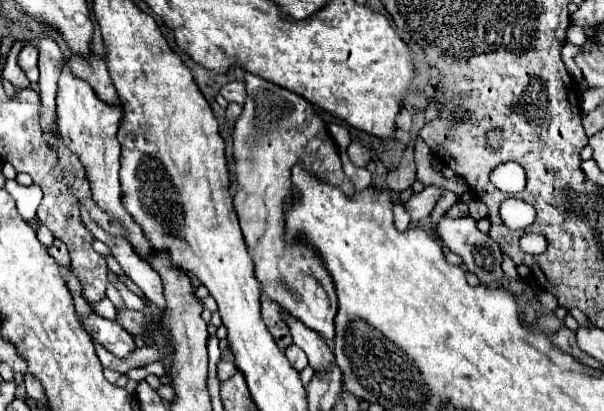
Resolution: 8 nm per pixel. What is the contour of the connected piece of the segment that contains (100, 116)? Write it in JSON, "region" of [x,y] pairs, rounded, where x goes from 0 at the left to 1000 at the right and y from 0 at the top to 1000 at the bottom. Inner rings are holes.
{"region":[[[113,161],[103,165],[99,195],[96,195],[96,321],[103,331],[106,355],[123,370],[139,414],[142,414],[142,438],[152,462],[152,487],[175,516],[182,530],[199,540],[205,555],[205,579],[219,594],[219,603],[235,623],[245,628],[252,618],[252,594],[242,584],[232,545],[219,535],[219,526],[209,516],[202,496],[202,462],[199,462],[199,438],[195,438],[195,414],[199,414],[199,345],[192,336],[199,292],[205,282],[202,263],[182,258],[169,243],[159,238],[156,219],[149,219],[146,200],[123,190],[113,170]]]}

